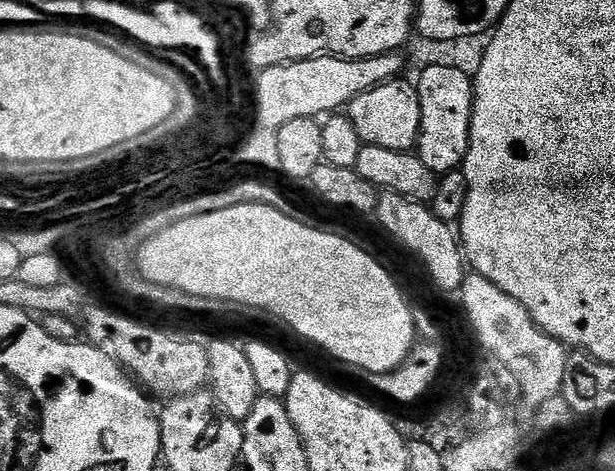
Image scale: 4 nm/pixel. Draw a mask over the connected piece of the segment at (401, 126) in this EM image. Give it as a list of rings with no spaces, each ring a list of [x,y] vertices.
[[[402,77],[392,78],[369,92],[361,92],[346,107],[345,113],[353,128],[357,128],[357,136],[361,136],[364,146],[393,148],[393,152],[411,152],[418,147],[421,132],[419,88],[414,81],[403,81]]]

